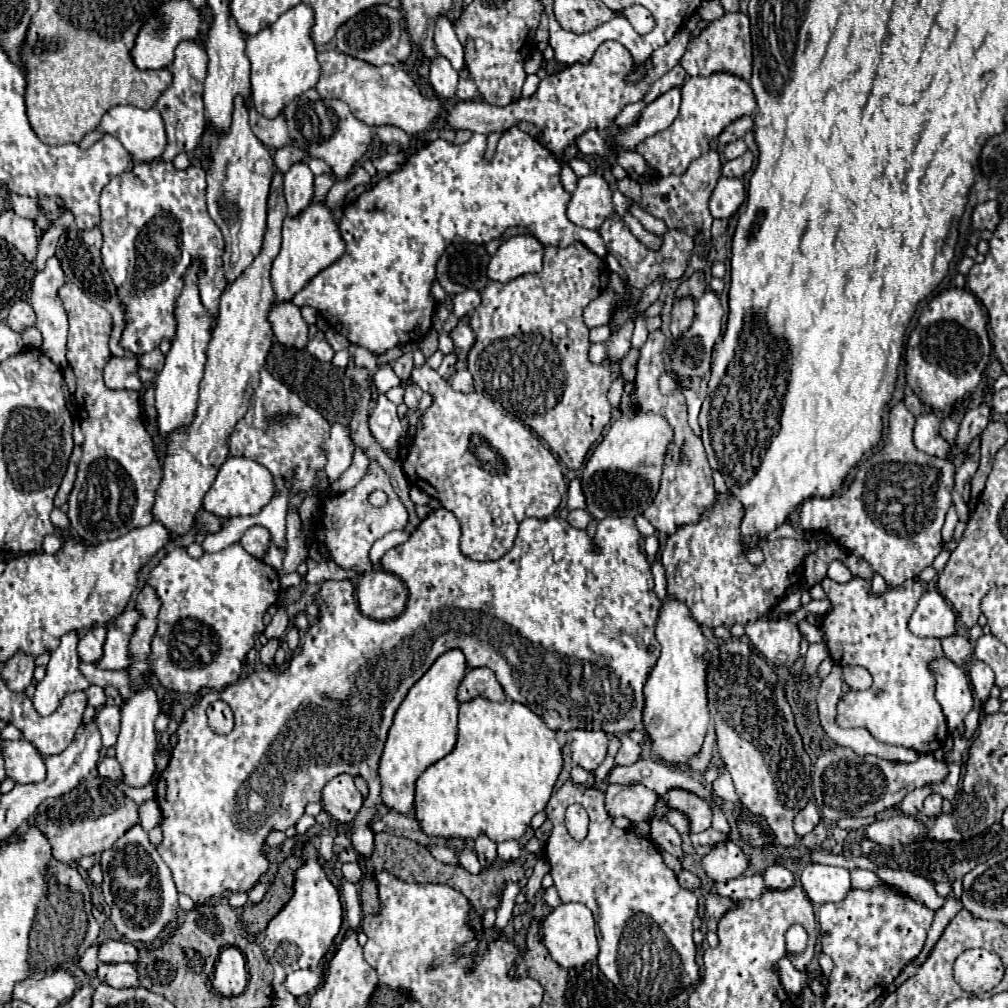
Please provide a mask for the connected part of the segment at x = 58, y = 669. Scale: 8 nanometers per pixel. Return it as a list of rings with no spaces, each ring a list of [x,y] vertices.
[[[70,632],[62,638],[60,646],[52,652],[46,666],[46,678],[36,684],[32,704],[40,716],[48,716],[58,708],[62,698],[76,690],[86,690],[90,682],[78,670],[78,634]]]

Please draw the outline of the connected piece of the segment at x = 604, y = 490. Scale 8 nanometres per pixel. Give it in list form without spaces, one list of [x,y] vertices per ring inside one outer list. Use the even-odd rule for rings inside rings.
[[[652,412],[622,414],[594,448],[582,472],[582,490],[586,496],[586,512],[602,520],[606,516],[638,516],[652,504],[660,488],[662,460],[668,444],[672,442],[672,428],[666,420]]]

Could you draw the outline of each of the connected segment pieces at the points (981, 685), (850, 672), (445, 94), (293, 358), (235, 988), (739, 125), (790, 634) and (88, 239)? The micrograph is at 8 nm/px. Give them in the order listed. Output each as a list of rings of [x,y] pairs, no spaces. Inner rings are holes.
[[[980,660],[972,662],[972,666],[970,666],[970,680],[972,680],[972,686],[974,686],[976,698],[986,702],[990,698],[990,690],[994,688],[994,672],[992,672],[992,668],[986,666]]]
[[[844,666],[844,682],[852,690],[868,690],[872,684],[872,676],[866,668],[860,666]]]
[[[436,54],[436,58],[430,60],[428,76],[430,76],[432,88],[436,90],[440,98],[448,100],[456,96],[456,84],[458,84],[460,74],[452,68],[452,64],[442,54]]]
[[[274,342],[270,352],[268,352],[268,358],[266,358],[266,368],[268,372],[280,380],[282,384],[286,384],[292,392],[296,392],[308,406],[312,408],[318,408],[322,412],[322,416],[334,424],[334,422],[342,422],[342,424],[350,424],[350,430],[352,430],[352,438],[356,442],[356,446],[370,458],[370,460],[376,460],[384,472],[390,476],[390,482],[396,490],[396,494],[400,496],[400,500],[404,502],[406,510],[408,510],[408,524],[406,524],[406,532],[412,534],[416,530],[416,526],[420,524],[420,518],[416,516],[416,510],[414,510],[414,504],[408,496],[408,480],[402,470],[400,460],[392,460],[388,456],[388,452],[382,450],[382,446],[374,440],[370,428],[368,428],[368,416],[370,416],[370,374],[368,370],[364,368],[346,368],[346,374],[342,368],[336,368],[332,366],[332,362],[320,362],[316,360],[314,356],[310,356],[310,352],[306,352],[306,348],[286,348],[284,344],[278,344]]]
[[[228,946],[220,952],[214,974],[212,974],[212,990],[222,996],[238,996],[244,992],[248,982],[246,958],[236,946]]]
[[[744,116],[744,118],[738,118],[736,122],[732,122],[728,128],[722,130],[722,134],[716,138],[718,144],[728,144],[732,140],[738,140],[738,138],[744,138],[744,134],[752,130],[752,118],[750,116]]]
[[[812,600],[808,604],[802,604],[798,612],[794,612],[788,620],[780,622],[768,622],[768,620],[756,620],[754,624],[744,624],[744,632],[750,638],[750,642],[772,662],[774,666],[786,666],[792,668],[794,662],[800,656],[800,632],[796,628],[798,620],[804,620],[808,614],[822,614],[830,608],[828,600]]]
[[[94,226],[92,230],[78,230],[78,228],[72,228],[68,232],[64,232],[58,240],[58,246],[56,246],[56,256],[62,264],[62,270],[66,272],[66,278],[72,280],[74,284],[82,286],[84,294],[88,298],[92,298],[96,304],[104,306],[112,318],[114,318],[114,330],[112,330],[112,336],[110,336],[110,352],[114,356],[124,356],[126,352],[118,346],[118,340],[120,340],[120,334],[124,330],[124,312],[118,304],[118,296],[116,296],[116,288],[108,276],[108,272],[104,270],[102,266],[102,258],[100,258],[100,248],[102,248],[102,232],[98,226]]]

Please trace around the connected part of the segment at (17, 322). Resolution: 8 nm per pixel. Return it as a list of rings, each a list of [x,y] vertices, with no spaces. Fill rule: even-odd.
[[[18,300],[12,306],[12,310],[10,310],[8,318],[6,318],[6,324],[16,332],[24,332],[26,328],[34,326],[36,324],[36,316],[34,316],[32,306],[26,300]]]

